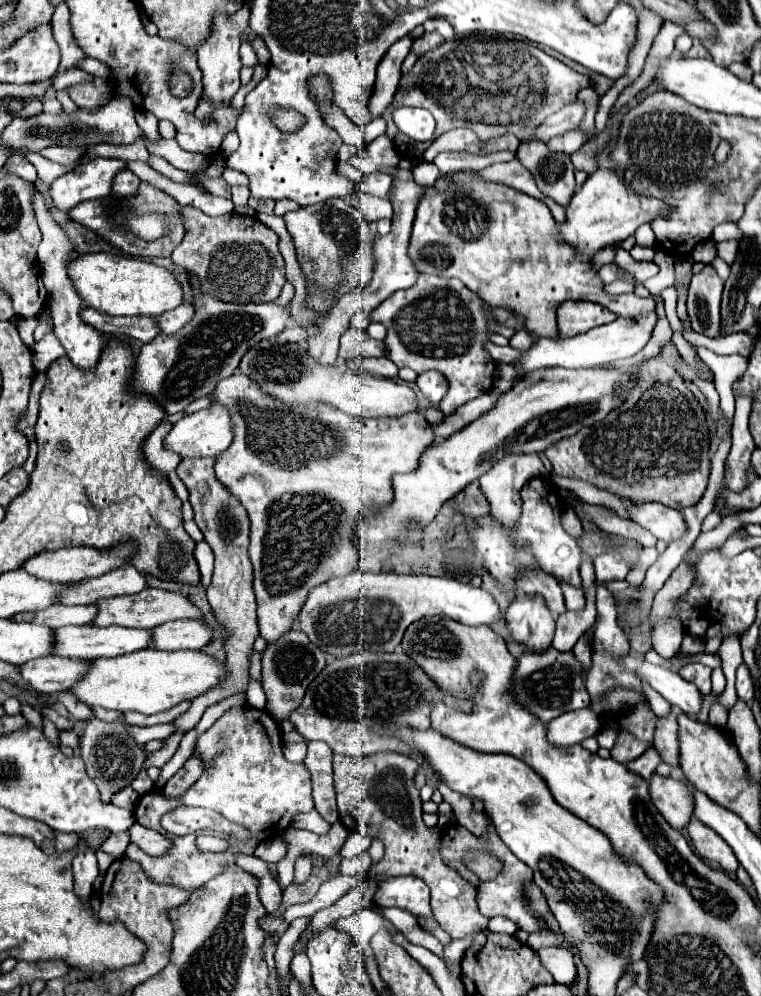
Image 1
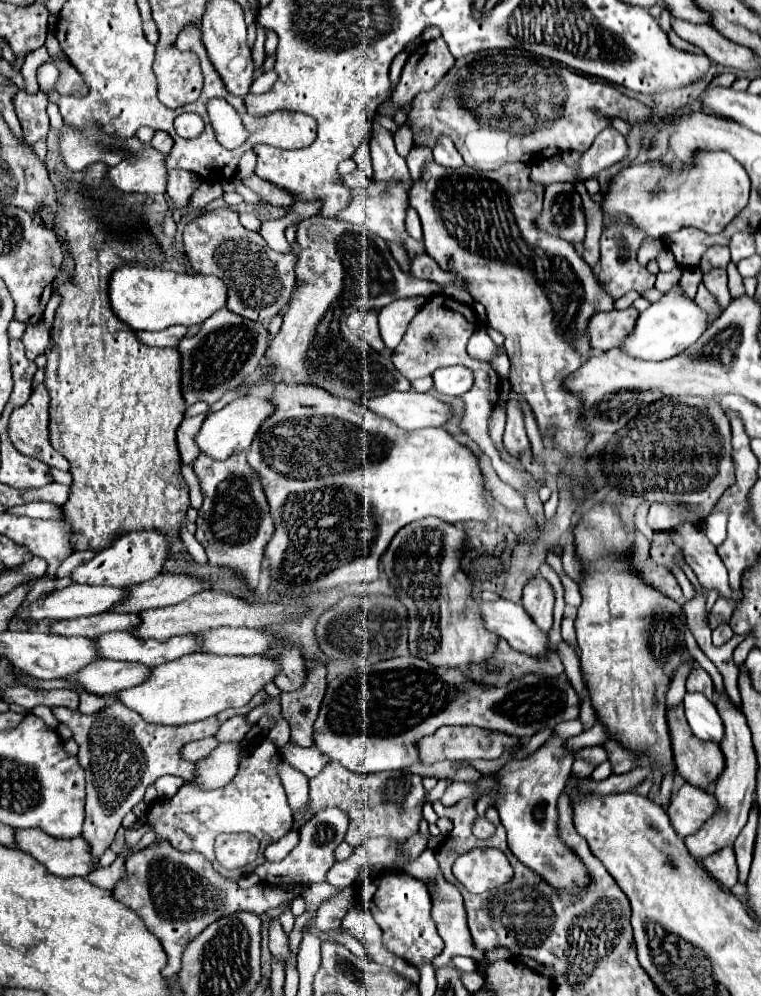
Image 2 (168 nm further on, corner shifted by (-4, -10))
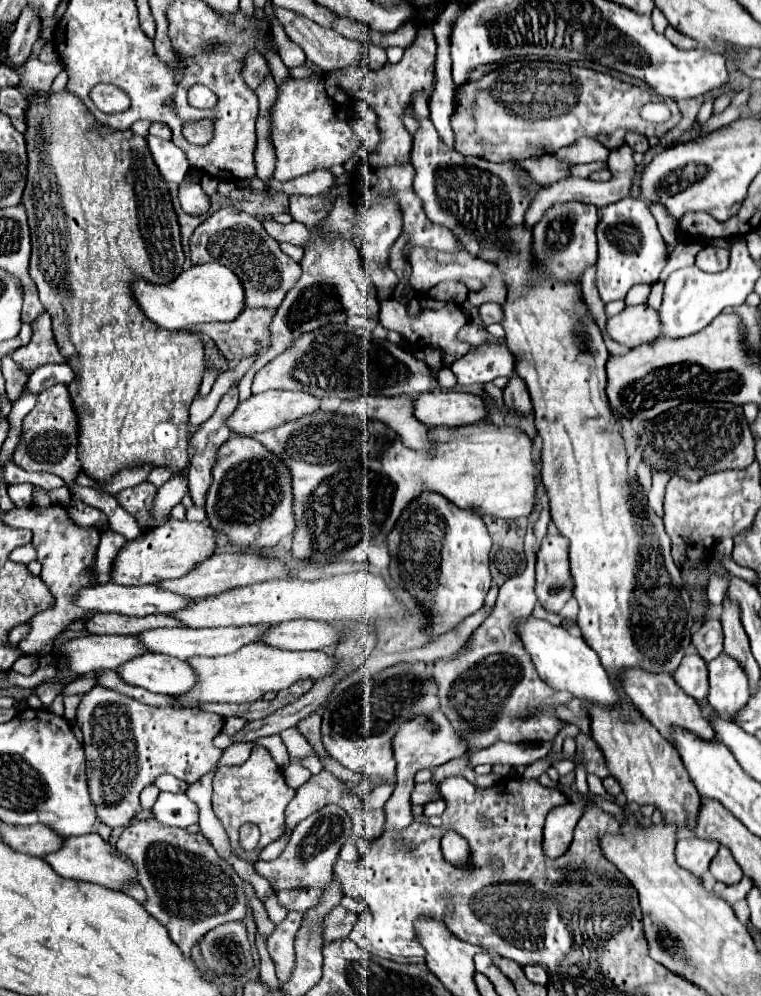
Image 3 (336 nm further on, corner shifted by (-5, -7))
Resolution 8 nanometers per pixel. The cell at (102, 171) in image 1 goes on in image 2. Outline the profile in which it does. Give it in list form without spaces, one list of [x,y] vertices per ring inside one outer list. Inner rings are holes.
[[[147,147],[135,159],[125,159],[121,165],[109,167],[105,179],[111,189],[121,193],[165,193],[165,155]]]

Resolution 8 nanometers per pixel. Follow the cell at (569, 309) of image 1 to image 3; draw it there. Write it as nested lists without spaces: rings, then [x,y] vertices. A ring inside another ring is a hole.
[[[646,304],[626,306],[624,312],[608,318],[606,328],[616,342],[628,348],[636,348],[638,344],[652,344],[660,336],[658,310]]]

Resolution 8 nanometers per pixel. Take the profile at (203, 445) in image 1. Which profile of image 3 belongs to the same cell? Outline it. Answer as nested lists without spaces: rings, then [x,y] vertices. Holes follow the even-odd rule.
[[[268,390],[262,394],[250,396],[246,402],[240,402],[234,410],[234,416],[228,418],[230,430],[240,436],[252,436],[256,432],[266,432],[270,428],[282,426],[290,420],[298,420],[302,416],[314,414],[320,408],[320,398],[310,396],[306,392],[288,392],[288,390]]]

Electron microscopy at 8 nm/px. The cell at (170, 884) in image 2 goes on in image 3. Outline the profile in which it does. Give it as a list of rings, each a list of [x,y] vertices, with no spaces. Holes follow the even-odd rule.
[[[136,820],[118,838],[116,848],[138,868],[138,878],[148,894],[144,908],[168,930],[172,942],[190,956],[192,946],[212,928],[242,920],[246,898],[240,876],[232,864],[220,858],[202,834],[164,826],[158,820]]]

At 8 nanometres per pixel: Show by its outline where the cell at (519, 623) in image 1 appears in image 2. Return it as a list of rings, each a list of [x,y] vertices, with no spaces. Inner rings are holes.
[[[543,577],[529,579],[529,583],[523,589],[521,605],[543,633],[549,633],[553,627],[553,603],[555,595],[551,585]]]

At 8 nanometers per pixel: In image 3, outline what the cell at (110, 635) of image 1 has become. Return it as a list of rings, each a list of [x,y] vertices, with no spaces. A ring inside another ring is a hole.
[[[228,626],[228,628],[158,628],[154,632],[144,632],[142,642],[146,644],[146,648],[150,648],[150,652],[156,654],[168,654],[180,660],[188,660],[192,656],[222,656],[222,654],[232,654],[236,650],[240,650],[246,644],[258,642],[262,640],[262,636],[266,634],[270,626]]]

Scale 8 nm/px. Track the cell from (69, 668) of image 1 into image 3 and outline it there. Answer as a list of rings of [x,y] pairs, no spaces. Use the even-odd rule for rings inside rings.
[[[146,654],[116,670],[128,684],[142,686],[150,692],[186,694],[198,682],[196,672],[184,660],[166,654]]]

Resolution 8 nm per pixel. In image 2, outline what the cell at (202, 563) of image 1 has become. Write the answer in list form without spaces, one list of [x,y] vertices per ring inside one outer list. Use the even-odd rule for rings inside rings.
[[[185,527],[180,531],[181,541],[188,551],[188,553],[193,557],[193,559],[200,563],[206,564],[208,561],[205,549],[203,546],[197,541],[195,535],[189,533]]]

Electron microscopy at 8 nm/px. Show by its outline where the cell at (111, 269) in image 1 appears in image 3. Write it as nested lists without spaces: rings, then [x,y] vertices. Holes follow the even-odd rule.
[[[218,262],[192,266],[190,270],[184,270],[174,282],[166,286],[154,286],[138,278],[134,282],[134,296],[142,312],[154,324],[166,330],[182,330],[202,322],[230,322],[230,320],[236,320],[238,314],[246,308],[244,286],[240,278],[230,268]]]

